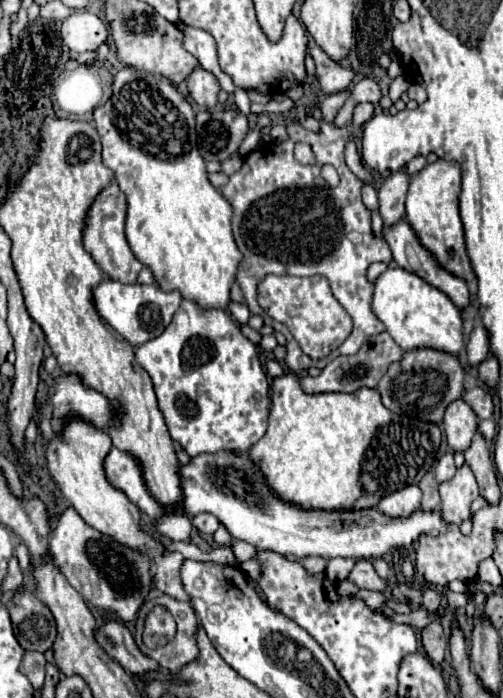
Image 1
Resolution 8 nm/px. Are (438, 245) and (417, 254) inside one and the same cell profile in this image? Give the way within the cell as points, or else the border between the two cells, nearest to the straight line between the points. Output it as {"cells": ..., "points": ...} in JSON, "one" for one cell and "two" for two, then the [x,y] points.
{"cells":"two","points":[[411,227],[416,232],[417,239],[420,239],[420,242],[432,252],[437,263],[442,268],[445,268],[445,271],[448,271]]}

